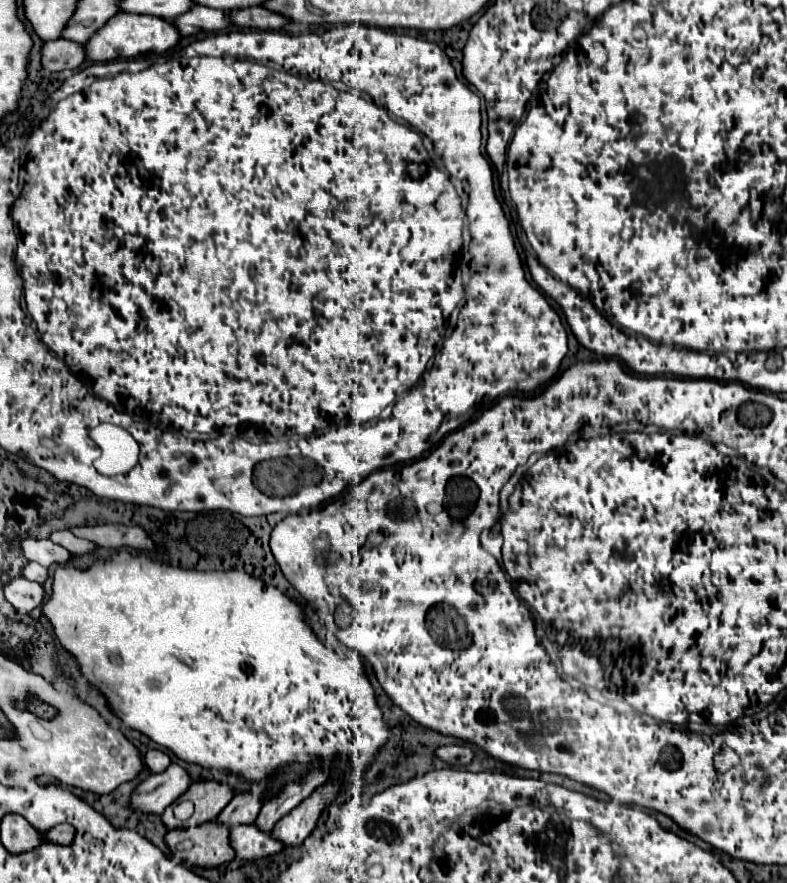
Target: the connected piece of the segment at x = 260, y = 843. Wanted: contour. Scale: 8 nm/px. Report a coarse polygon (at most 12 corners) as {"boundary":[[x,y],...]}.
{"boundary":[[255,825],[233,827],[235,859],[257,861],[283,849]]}

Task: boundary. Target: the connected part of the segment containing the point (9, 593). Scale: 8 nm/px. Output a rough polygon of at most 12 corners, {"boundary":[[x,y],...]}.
{"boundary":[[15,577],[3,585],[5,599],[21,613],[43,601],[39,583]]}

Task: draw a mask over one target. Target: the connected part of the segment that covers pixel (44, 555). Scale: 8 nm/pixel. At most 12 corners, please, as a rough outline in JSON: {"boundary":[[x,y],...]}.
{"boundary":[[49,539],[21,541],[29,561],[43,567],[67,563],[71,557],[61,545]]}

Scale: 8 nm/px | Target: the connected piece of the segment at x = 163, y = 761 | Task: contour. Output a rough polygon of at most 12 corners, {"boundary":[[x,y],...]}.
{"boundary":[[147,751],[143,761],[151,773],[169,767],[169,757],[163,751]]}

